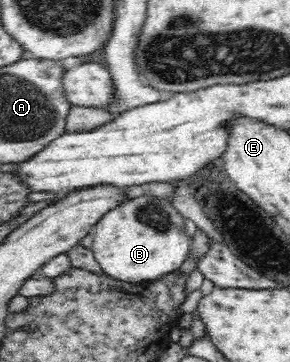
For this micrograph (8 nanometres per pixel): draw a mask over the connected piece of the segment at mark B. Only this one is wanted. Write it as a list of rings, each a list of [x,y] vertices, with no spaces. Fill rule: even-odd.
[[[155,197],[130,198],[125,204],[110,210],[93,227],[92,251],[101,270],[111,278],[129,283],[154,281],[180,268],[187,260],[192,238],[185,231],[185,218],[165,199]]]

